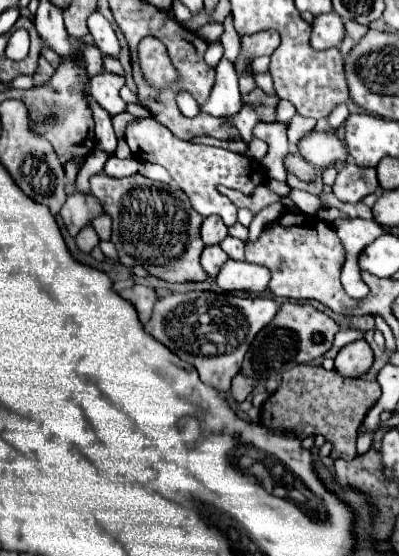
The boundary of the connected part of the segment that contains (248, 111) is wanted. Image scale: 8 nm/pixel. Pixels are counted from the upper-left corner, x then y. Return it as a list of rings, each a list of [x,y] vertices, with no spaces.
[[[244,105],[240,113],[232,115],[230,123],[240,131],[242,139],[244,139],[246,143],[250,143],[250,141],[252,141],[252,137],[254,137],[254,135],[252,135],[252,129],[260,123],[260,117],[258,117],[258,113],[256,113],[256,107],[254,107],[254,105]]]

